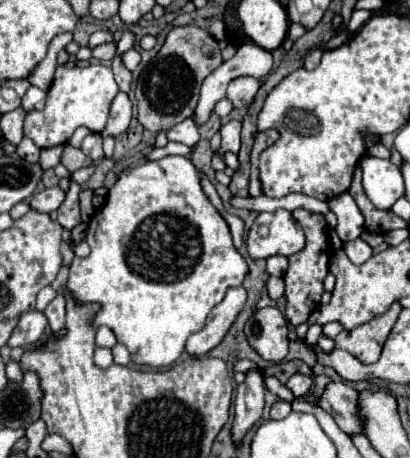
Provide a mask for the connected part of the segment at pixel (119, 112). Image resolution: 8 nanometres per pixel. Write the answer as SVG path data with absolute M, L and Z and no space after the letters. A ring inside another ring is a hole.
M119 92L111 104L111 112L109 112L109 120L107 120L107 126L105 130L101 132L103 138L107 136L119 136L121 132L125 132L129 128L129 122L131 122L131 102L127 98L127 94Z

